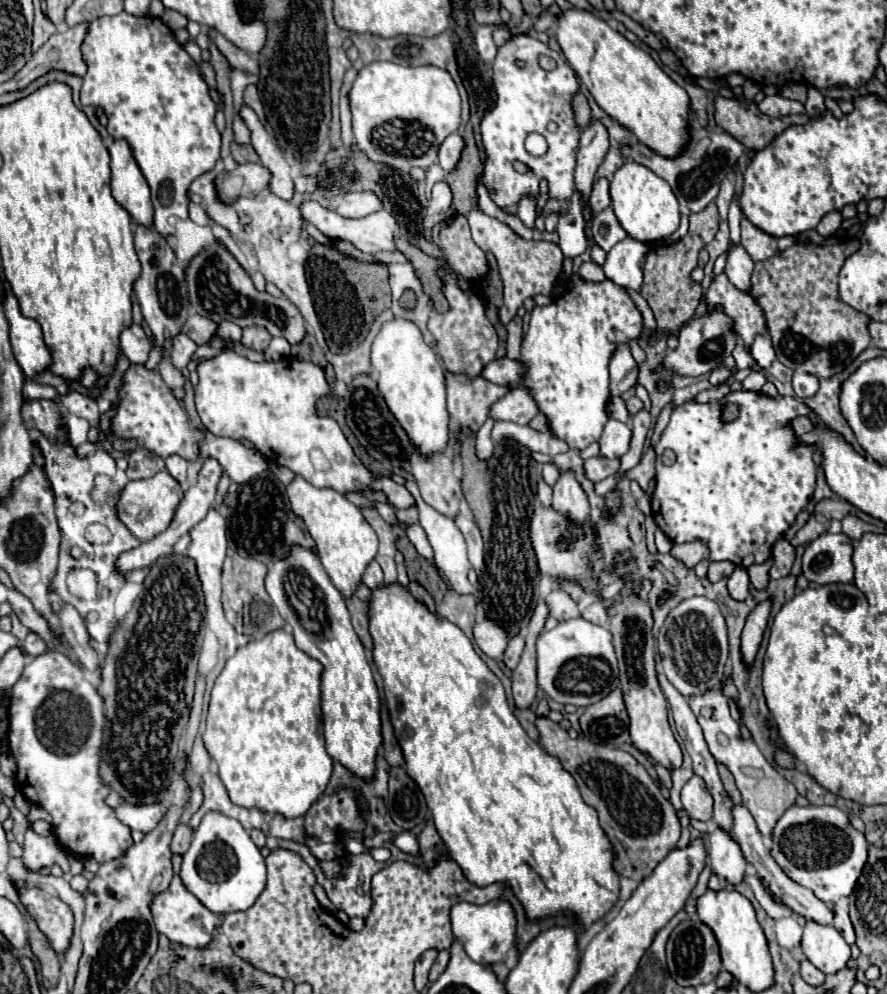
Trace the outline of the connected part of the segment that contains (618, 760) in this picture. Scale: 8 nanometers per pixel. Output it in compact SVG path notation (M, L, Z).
M536 718L536 726L540 730L542 748L560 760L562 768L578 782L584 802L598 812L600 826L612 844L614 870L636 882L650 876L656 864L676 846L680 820L674 806L662 796L644 766L624 750L606 748L582 736L572 740L568 732L550 718Z

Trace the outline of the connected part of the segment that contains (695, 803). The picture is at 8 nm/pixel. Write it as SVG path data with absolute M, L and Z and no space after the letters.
M694 774L682 788L682 804L684 804L684 810L688 812L690 818L702 820L702 822L712 820L714 800L700 776Z

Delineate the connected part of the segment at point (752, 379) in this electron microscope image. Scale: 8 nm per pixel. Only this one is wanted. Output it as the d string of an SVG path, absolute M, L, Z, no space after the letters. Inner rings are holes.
M754 370L743 382L742 389L746 391L760 392L766 383L766 377L759 371Z

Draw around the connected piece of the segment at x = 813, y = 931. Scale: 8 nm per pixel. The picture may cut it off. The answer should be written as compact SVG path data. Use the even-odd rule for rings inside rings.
M808 920L804 924L804 934L800 948L804 956L824 974L834 974L846 968L850 960L850 946L834 926L824 926Z

